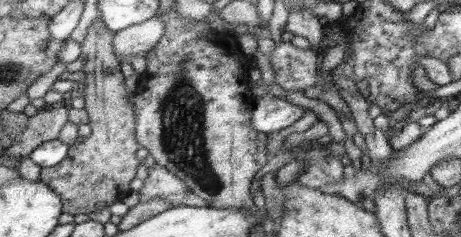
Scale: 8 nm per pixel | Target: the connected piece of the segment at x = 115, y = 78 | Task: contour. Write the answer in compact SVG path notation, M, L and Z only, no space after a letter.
M97 18L91 26L89 26L89 29L87 31L87 36L83 40L83 42L80 43L82 46L82 52L81 56L83 56L83 60L85 60L85 64L83 65L83 68L80 70L81 72L85 72L85 90L83 92L83 98L85 101L85 112L87 112L89 117L89 125L91 127L91 135L87 138L80 139L77 144L73 144L69 147L69 153L67 154L67 157L62 161L59 162L59 164L45 167L41 169L41 182L49 185L53 191L57 192L59 196L61 197L62 202L62 210L64 213L67 214L85 214L95 212L96 210L101 210L102 208L107 208L107 206L111 206L113 202L119 202L122 201L124 198L127 198L129 196L129 193L131 190L131 180L135 178L135 174L137 172L137 168L139 168L140 161L137 159L136 152L142 147L141 143L137 141L137 137L135 137L135 107L133 107L133 102L127 97L128 88L125 87L125 74L121 71L121 63L120 59L117 59L117 55L115 54L113 50L113 36L114 32L106 27L106 24L104 24L104 21L100 18Z

